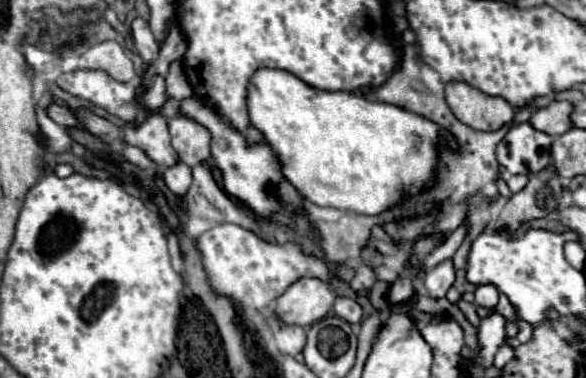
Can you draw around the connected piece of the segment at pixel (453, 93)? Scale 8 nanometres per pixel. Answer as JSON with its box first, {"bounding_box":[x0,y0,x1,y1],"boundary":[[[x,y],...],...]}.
{"bounding_box":[445,83,513,131],"boundary":[[[447,83],[445,97],[453,115],[477,131],[497,131],[513,121],[513,107],[505,99],[485,95],[469,83]]]}

